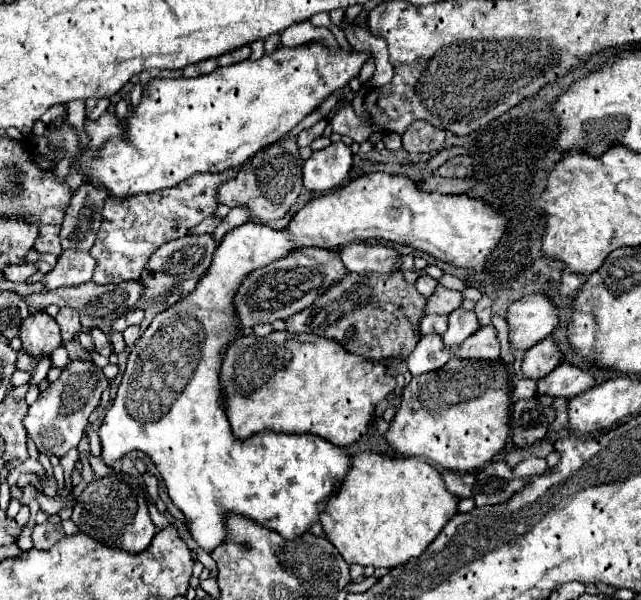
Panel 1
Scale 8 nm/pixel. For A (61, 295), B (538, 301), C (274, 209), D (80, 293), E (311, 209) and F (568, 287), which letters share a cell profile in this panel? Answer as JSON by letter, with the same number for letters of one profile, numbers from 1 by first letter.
{"A":1,"B":2,"C":3,"D":1,"E":4,"F":5}

